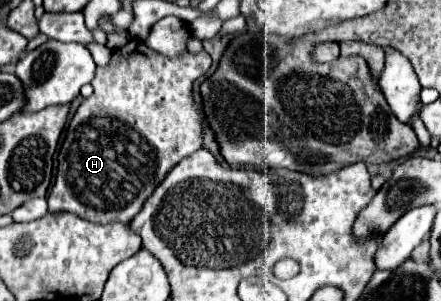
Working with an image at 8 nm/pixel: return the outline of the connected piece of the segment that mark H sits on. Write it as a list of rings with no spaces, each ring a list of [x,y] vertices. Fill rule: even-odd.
[[[130,41],[124,49],[118,49],[112,55],[108,67],[98,67],[96,77],[92,79],[94,93],[78,107],[58,153],[56,183],[48,193],[50,213],[66,211],[100,225],[130,223],[142,211],[142,205],[152,191],[164,181],[168,171],[204,145],[204,113],[194,99],[194,81],[200,75],[206,75],[210,65],[212,59],[208,53],[184,53],[180,59],[168,59]]]

